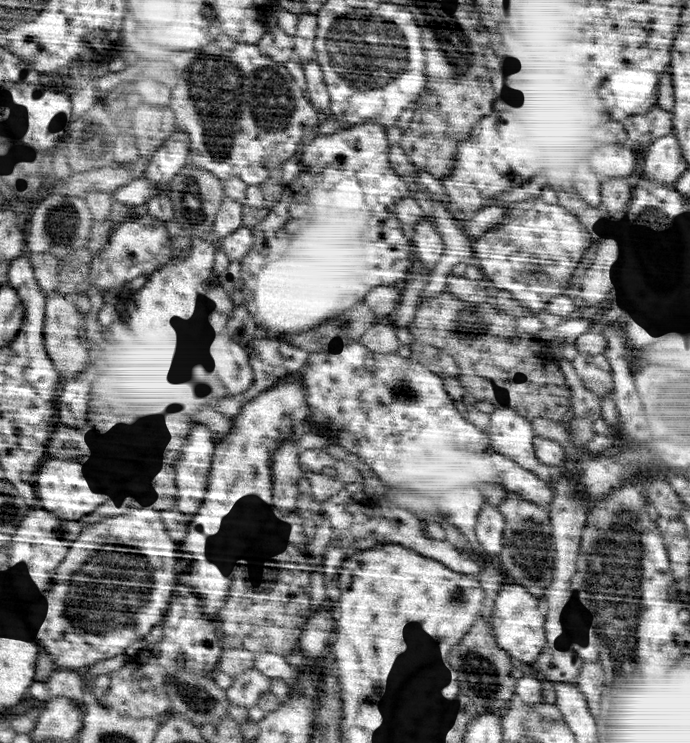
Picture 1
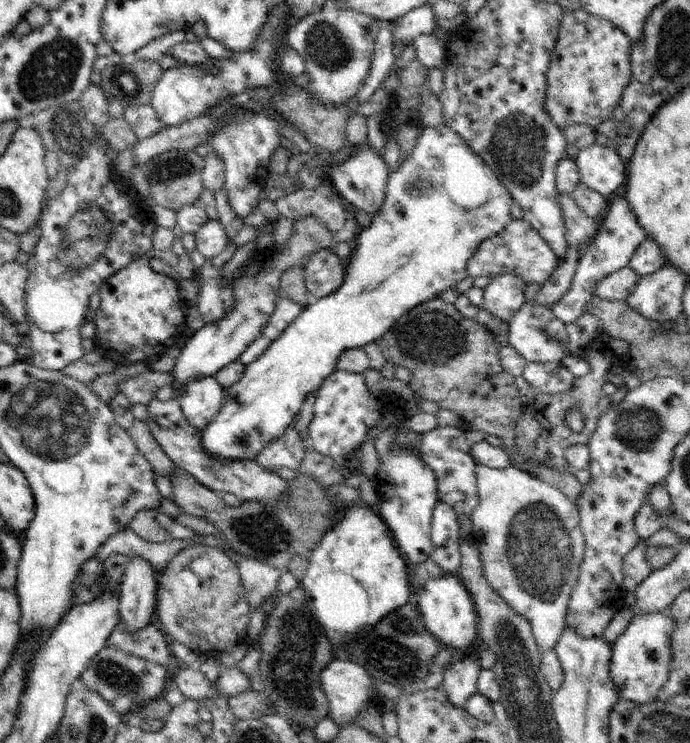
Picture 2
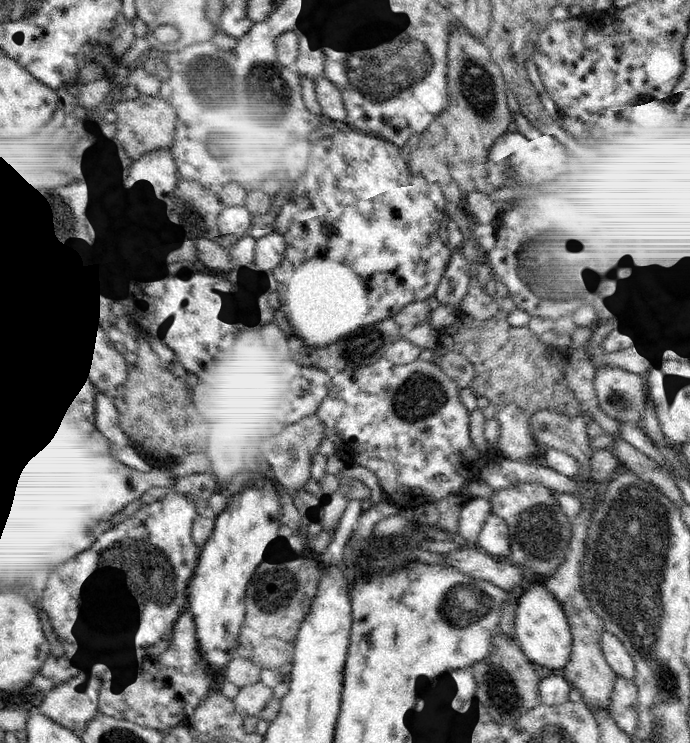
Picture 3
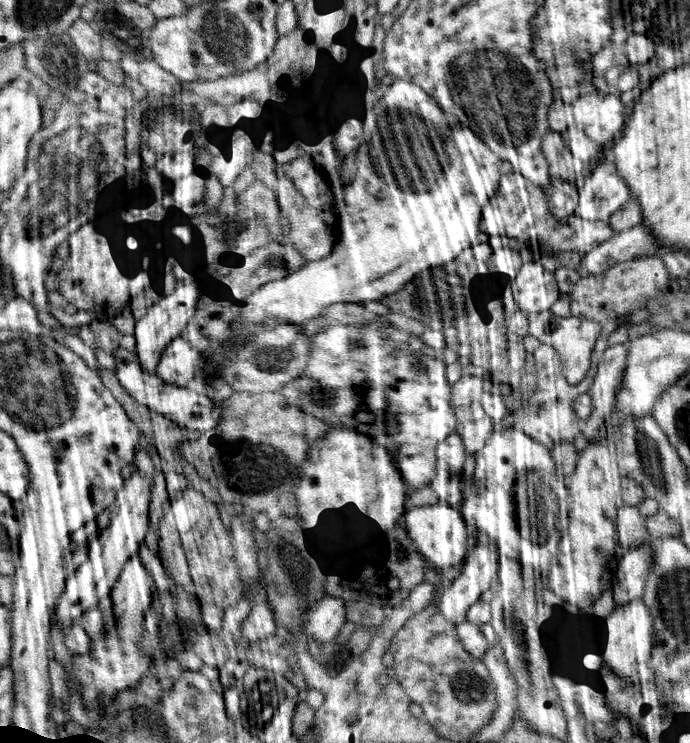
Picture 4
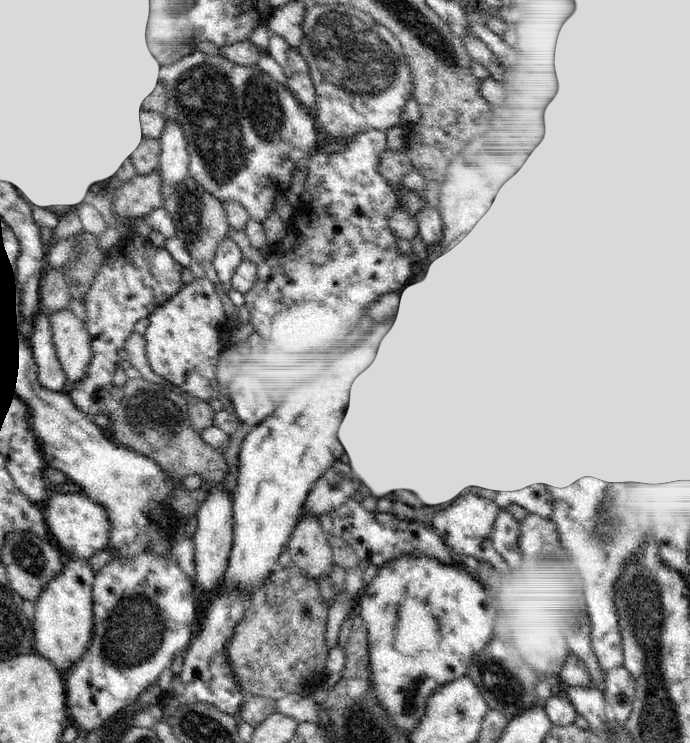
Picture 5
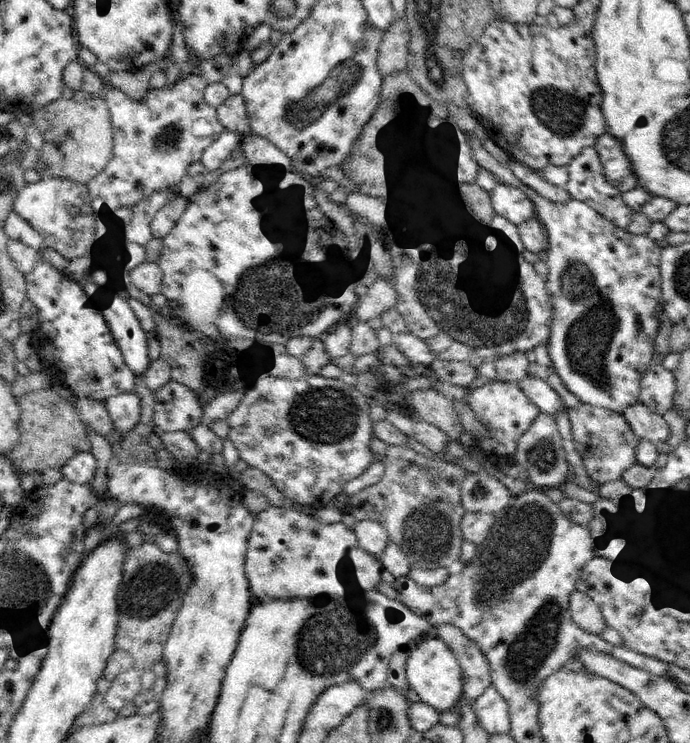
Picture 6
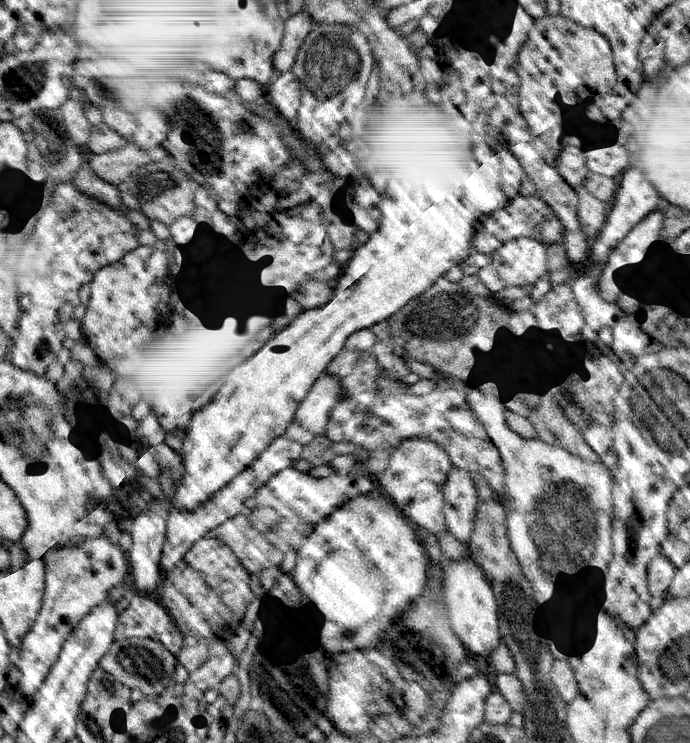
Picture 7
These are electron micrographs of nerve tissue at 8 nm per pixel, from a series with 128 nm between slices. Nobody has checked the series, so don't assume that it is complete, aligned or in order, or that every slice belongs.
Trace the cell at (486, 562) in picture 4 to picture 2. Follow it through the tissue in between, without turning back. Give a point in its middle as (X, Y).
(460, 680)

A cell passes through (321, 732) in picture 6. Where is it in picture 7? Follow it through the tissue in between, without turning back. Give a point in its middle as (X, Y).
(365, 684)

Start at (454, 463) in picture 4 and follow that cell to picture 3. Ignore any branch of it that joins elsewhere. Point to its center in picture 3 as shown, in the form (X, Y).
(495, 542)

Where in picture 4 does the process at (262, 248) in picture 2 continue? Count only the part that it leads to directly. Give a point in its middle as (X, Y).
(165, 322)

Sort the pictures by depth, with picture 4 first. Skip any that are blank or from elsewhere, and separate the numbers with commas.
4, 2, 7, 5, 1, 3, 6

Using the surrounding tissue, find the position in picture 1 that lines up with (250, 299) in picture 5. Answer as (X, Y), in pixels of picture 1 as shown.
(245, 259)

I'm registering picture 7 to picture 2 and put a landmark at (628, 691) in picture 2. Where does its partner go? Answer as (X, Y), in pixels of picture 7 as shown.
(643, 700)

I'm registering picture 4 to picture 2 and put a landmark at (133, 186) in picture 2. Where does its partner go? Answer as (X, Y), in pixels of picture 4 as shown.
(118, 132)

